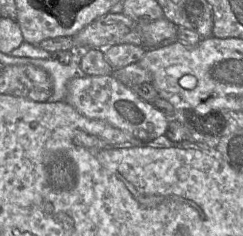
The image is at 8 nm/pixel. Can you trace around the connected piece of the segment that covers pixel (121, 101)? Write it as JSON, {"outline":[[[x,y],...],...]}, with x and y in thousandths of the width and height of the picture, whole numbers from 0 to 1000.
{"outline":[[[465,318],[313,326],[288,339],[267,424],[366,504],[424,508],[580,597],[621,597],[679,568],[695,504],[621,436],[576,419]]]}

